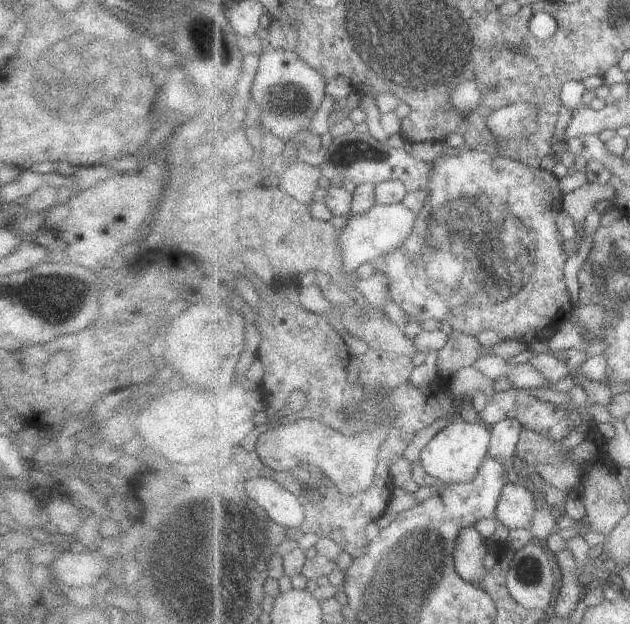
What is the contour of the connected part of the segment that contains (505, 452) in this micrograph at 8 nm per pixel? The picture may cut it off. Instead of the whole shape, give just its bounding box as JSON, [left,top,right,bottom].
[489,419,525,467]

